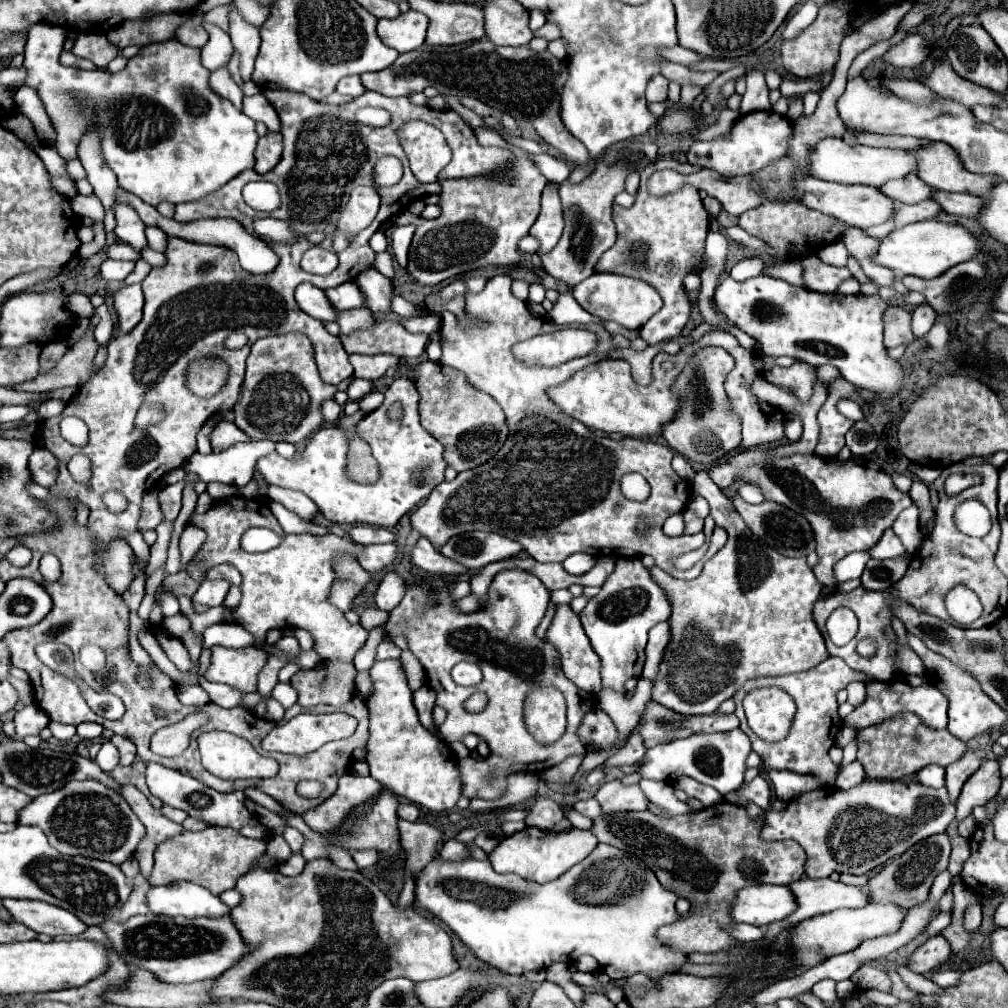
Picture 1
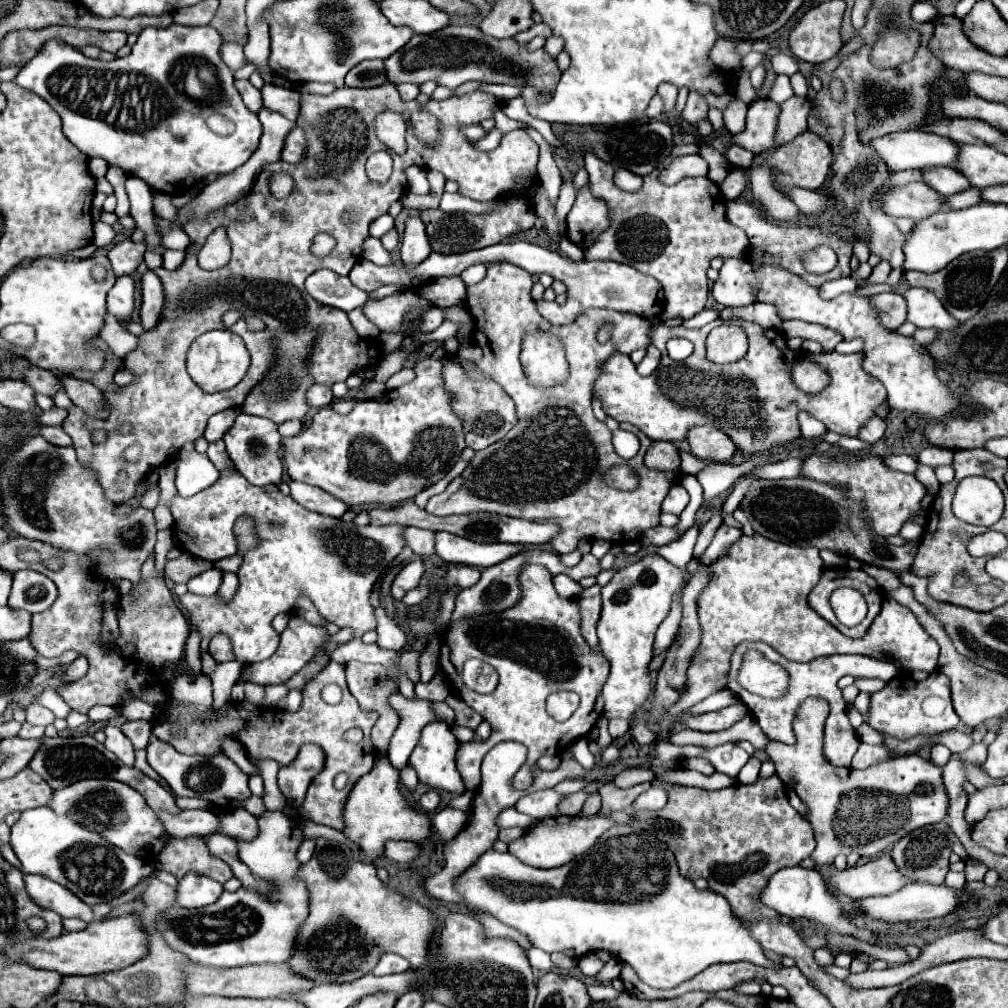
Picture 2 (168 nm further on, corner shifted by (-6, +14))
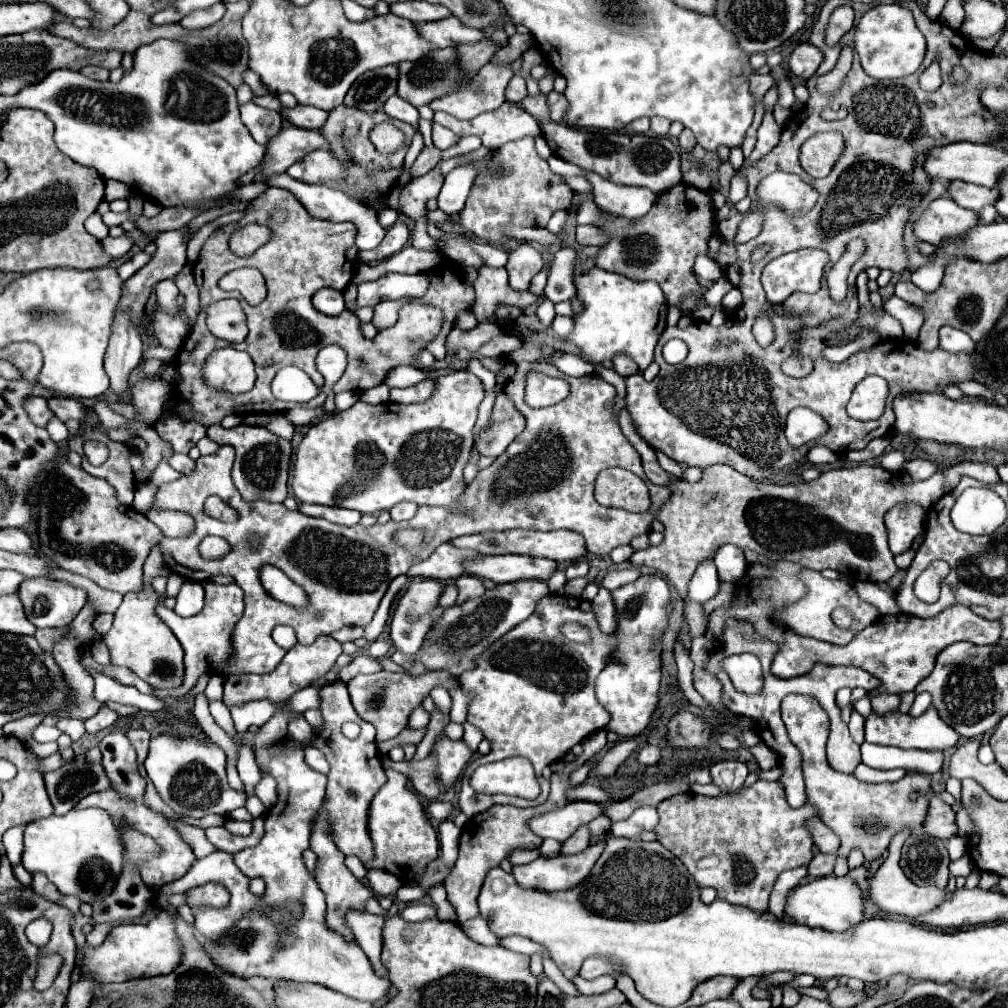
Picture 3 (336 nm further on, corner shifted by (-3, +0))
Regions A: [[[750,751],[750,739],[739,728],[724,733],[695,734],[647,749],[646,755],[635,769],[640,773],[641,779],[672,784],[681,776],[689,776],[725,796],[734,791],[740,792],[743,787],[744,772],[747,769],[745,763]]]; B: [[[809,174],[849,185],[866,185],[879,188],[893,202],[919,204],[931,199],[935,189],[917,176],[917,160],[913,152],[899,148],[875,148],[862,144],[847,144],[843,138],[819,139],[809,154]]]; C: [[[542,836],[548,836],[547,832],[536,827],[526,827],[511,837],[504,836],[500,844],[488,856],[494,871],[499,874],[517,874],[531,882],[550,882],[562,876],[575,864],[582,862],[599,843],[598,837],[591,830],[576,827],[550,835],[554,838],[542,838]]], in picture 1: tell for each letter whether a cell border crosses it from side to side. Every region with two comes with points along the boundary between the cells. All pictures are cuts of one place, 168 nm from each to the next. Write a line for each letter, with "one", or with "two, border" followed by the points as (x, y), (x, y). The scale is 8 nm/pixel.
A: one
B: two, border (916, 175), (909, 173), (890, 179), (878, 187)
C: one

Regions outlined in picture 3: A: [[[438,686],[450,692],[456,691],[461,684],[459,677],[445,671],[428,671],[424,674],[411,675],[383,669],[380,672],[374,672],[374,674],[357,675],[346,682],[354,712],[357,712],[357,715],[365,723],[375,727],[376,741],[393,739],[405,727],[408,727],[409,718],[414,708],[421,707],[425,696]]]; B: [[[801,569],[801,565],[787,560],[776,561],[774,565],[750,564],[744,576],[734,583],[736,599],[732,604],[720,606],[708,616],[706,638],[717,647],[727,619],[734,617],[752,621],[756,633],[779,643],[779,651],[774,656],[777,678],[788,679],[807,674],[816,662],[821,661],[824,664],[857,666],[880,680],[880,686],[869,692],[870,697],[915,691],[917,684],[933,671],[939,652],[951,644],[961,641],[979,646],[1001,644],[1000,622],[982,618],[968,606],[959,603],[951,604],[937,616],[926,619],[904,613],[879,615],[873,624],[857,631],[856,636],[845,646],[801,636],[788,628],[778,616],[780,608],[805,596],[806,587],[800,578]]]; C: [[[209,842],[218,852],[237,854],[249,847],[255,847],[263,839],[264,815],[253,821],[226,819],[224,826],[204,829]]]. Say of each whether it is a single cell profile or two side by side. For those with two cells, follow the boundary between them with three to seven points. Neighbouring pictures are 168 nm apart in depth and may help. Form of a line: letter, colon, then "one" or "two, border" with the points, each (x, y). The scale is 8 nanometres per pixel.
A: one
B: one
C: two, border (252, 821), (252, 829), (247, 835), (233, 833), (224, 826)

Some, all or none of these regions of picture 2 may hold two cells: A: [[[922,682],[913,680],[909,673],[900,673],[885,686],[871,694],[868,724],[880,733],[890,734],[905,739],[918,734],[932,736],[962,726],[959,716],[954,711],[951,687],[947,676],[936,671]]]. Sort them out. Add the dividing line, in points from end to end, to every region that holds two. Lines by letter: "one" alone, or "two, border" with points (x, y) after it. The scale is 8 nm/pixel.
A: one

